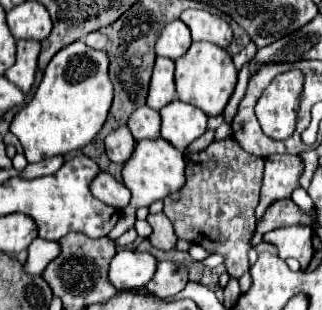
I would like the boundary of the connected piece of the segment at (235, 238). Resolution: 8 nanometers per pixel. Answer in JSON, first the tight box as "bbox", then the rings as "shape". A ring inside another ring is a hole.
{"bbox":[163,138,265,278],"shape":[[[235,138],[215,140],[201,152],[185,150],[183,154],[187,182],[181,190],[165,198],[163,212],[171,220],[177,238],[223,254],[227,274],[231,278],[241,278],[249,270],[249,238],[255,230],[255,208],[259,204],[265,162],[245,152]]]}

